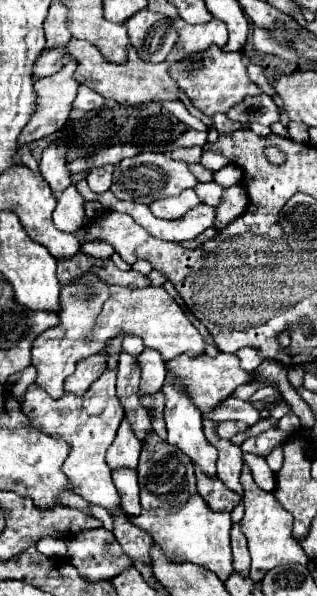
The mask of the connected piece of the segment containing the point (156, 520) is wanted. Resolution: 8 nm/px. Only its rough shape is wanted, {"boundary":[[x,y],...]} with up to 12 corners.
{"boundary":[[196,492],[128,516],[174,562],[232,570],[230,512]]}

